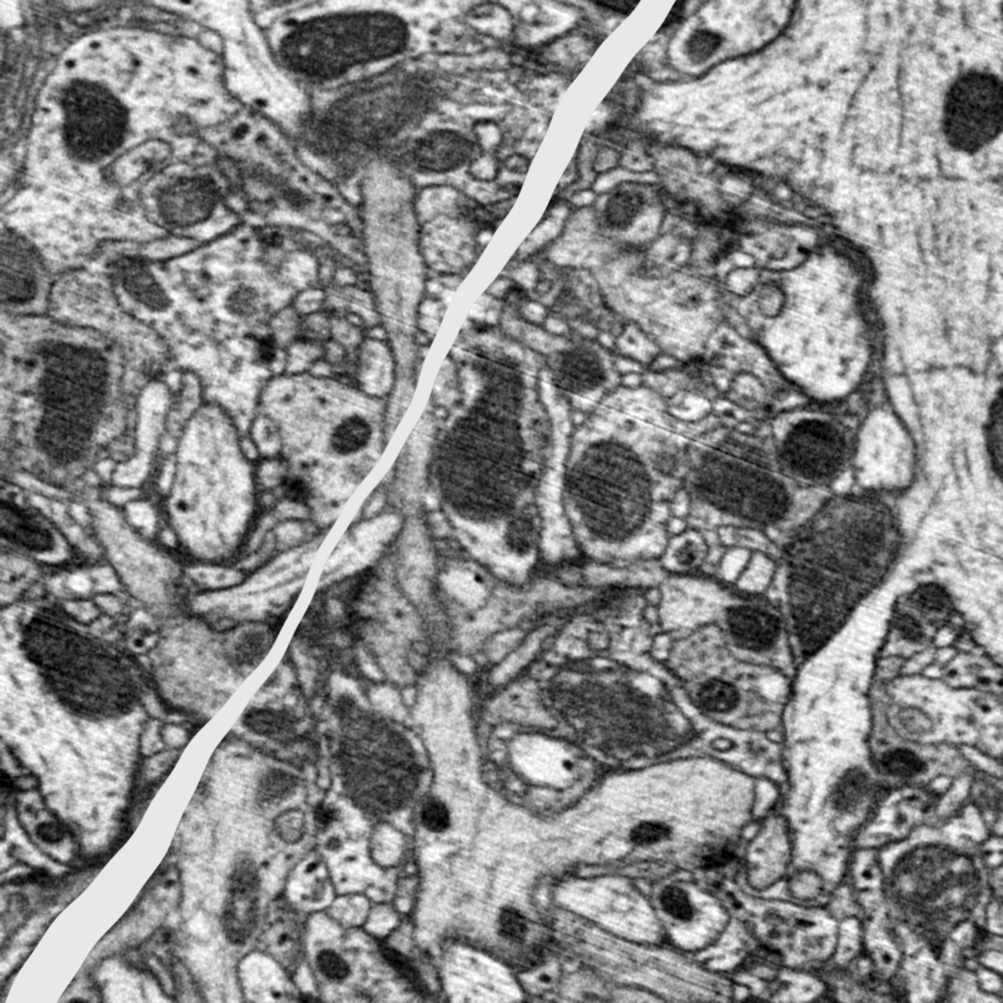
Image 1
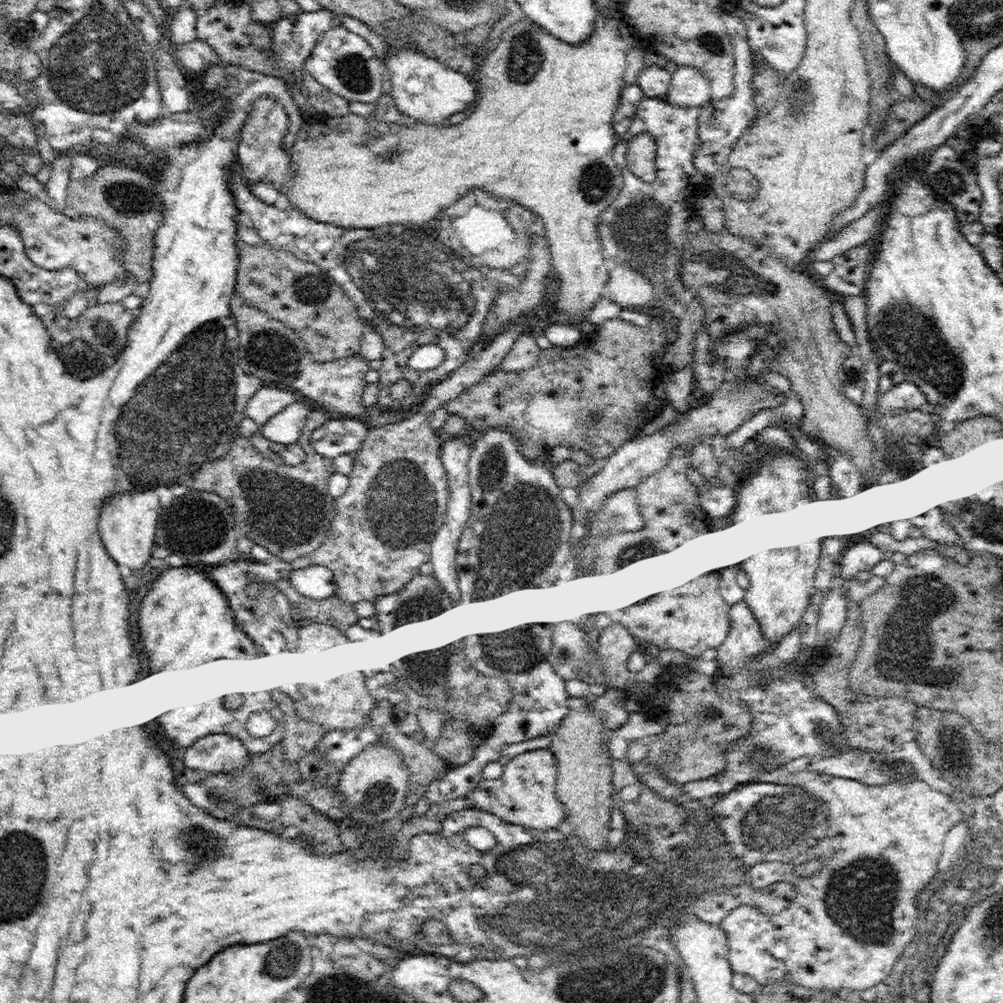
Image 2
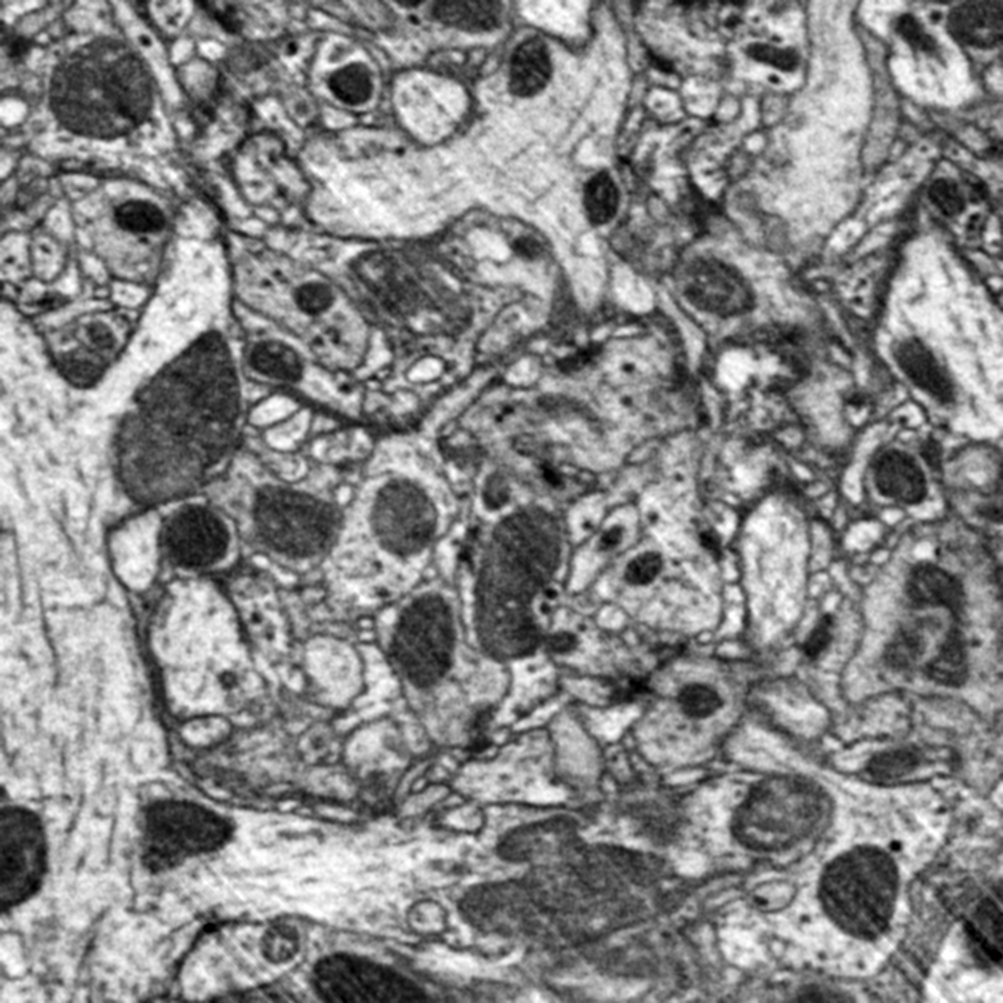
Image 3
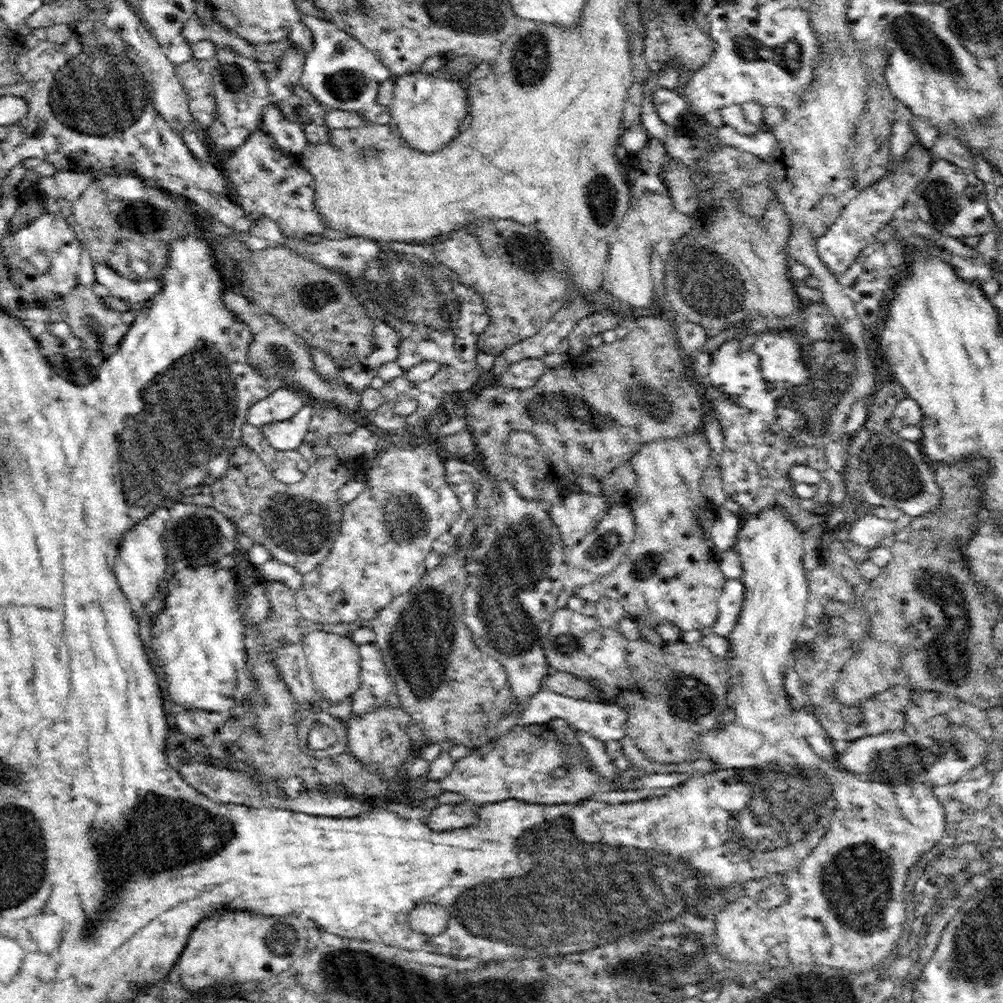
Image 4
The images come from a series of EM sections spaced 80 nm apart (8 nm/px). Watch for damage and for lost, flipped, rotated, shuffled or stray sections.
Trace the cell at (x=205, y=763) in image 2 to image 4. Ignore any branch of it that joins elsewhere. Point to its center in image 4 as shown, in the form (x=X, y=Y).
(x=197, y=725)

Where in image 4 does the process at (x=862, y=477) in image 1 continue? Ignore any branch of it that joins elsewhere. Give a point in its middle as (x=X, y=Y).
(x=142, y=563)

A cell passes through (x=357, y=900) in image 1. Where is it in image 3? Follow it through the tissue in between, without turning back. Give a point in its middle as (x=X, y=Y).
(x=768, y=47)

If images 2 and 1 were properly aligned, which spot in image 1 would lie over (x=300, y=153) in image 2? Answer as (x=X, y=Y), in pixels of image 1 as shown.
(x=734, y=826)

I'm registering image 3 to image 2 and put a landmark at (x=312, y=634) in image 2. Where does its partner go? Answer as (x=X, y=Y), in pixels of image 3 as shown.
(x=315, y=647)

